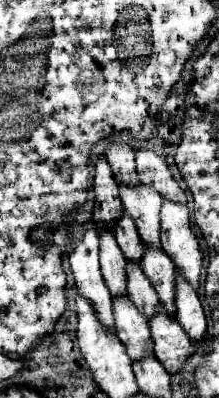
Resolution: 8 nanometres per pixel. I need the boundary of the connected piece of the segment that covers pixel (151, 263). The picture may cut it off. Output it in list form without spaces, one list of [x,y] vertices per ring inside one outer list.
[[[146,247],[144,259],[142,259],[142,271],[146,273],[146,277],[150,279],[150,283],[154,285],[160,303],[166,305],[166,309],[170,309],[170,313],[174,313],[174,263],[170,261],[170,257],[162,251],[162,249],[154,249],[154,247]]]

